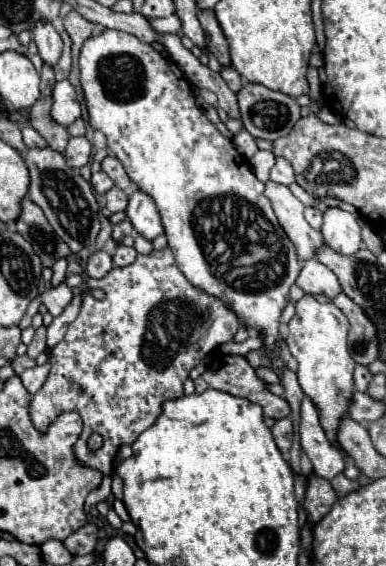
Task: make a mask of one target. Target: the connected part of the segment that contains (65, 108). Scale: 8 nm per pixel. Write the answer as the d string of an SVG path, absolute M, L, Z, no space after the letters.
M67 80L57 82L55 88L53 88L53 108L51 108L51 116L61 126L69 126L77 118L81 118L81 106L77 102L77 94L75 94L73 86Z

